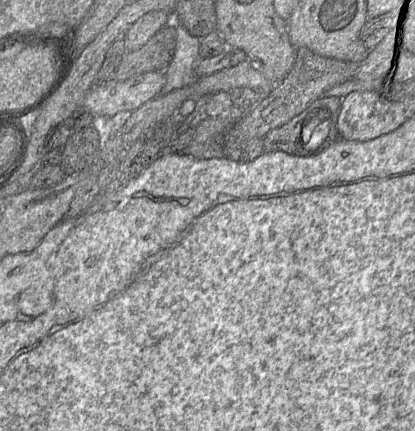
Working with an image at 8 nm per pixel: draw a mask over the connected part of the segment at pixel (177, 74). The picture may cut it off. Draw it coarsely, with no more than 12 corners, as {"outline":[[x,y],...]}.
{"outline":[[174,24],[176,43],[160,95],[195,83],[198,38]]}

